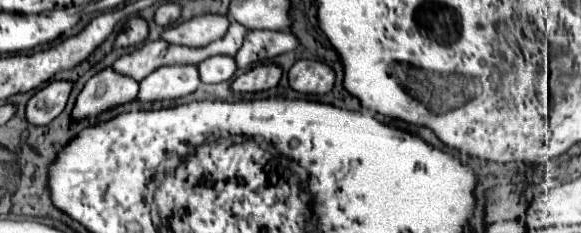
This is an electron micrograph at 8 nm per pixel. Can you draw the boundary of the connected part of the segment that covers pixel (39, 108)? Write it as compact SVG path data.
M53 80L47 86L43 86L29 102L27 102L27 120L31 124L45 126L53 118L57 118L71 94L73 84L69 80Z

